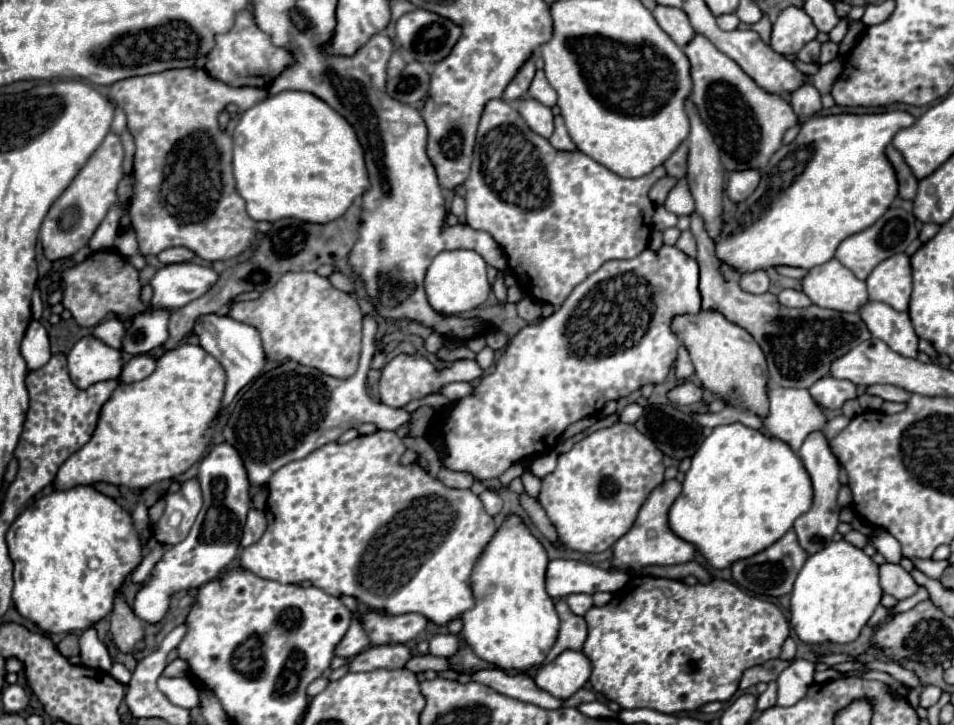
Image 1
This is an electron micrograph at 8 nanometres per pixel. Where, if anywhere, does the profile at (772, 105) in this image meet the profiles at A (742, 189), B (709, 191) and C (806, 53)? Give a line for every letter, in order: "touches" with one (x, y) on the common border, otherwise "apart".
A: touches (745, 169)
B: touches (710, 133)
C: apart

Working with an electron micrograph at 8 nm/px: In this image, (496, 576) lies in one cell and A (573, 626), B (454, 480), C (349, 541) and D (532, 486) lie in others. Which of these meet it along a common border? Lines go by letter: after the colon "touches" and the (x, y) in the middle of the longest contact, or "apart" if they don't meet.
A: touches (557, 631)
B: apart
C: touches (471, 573)
D: apart

